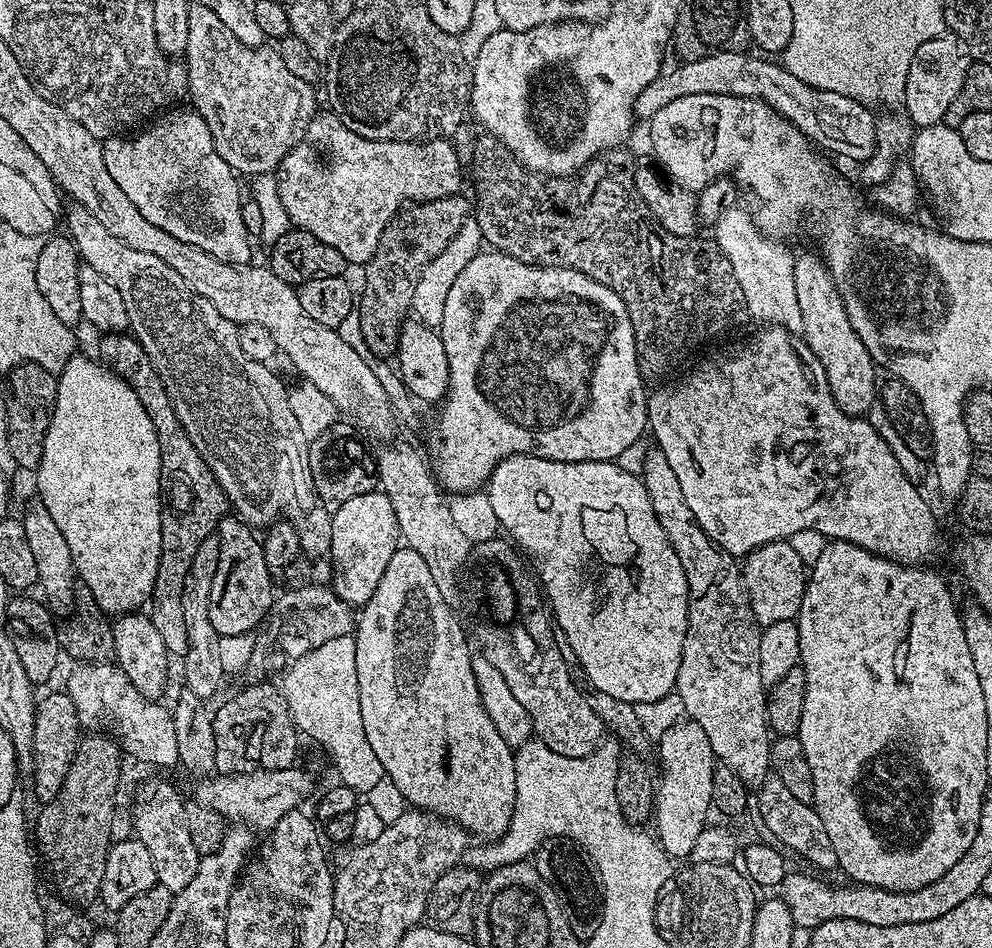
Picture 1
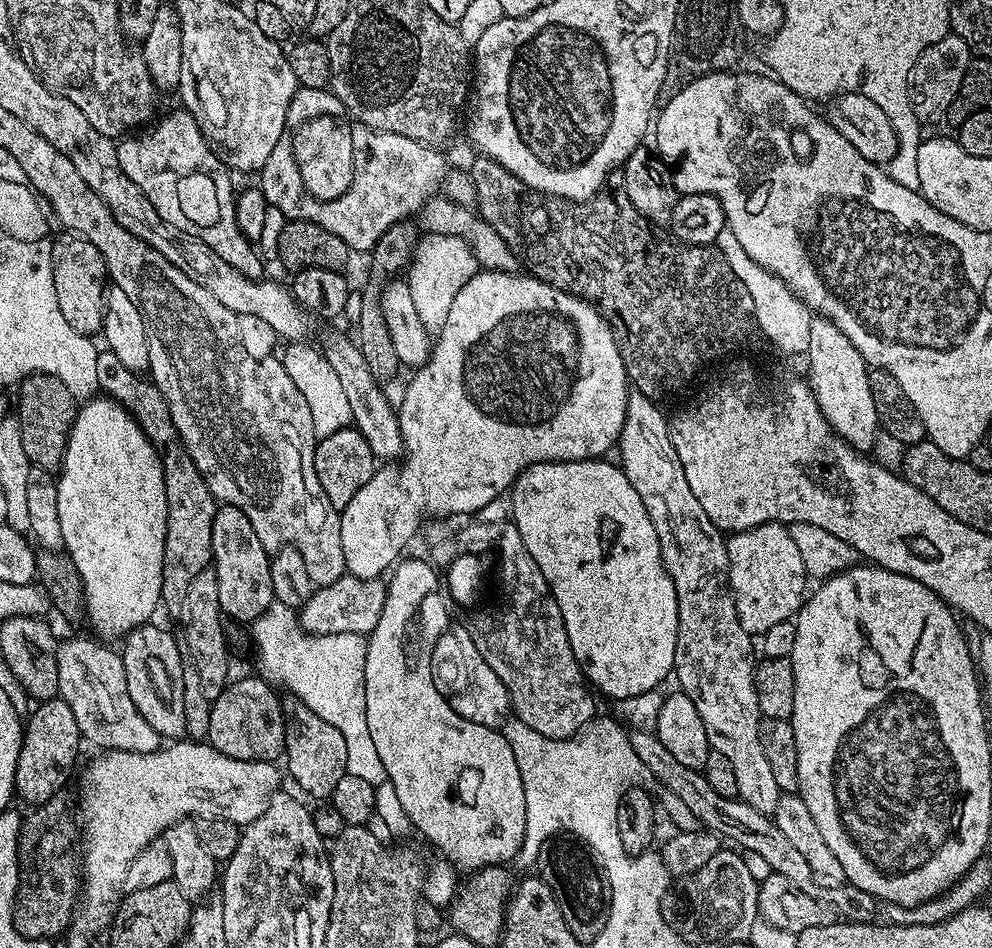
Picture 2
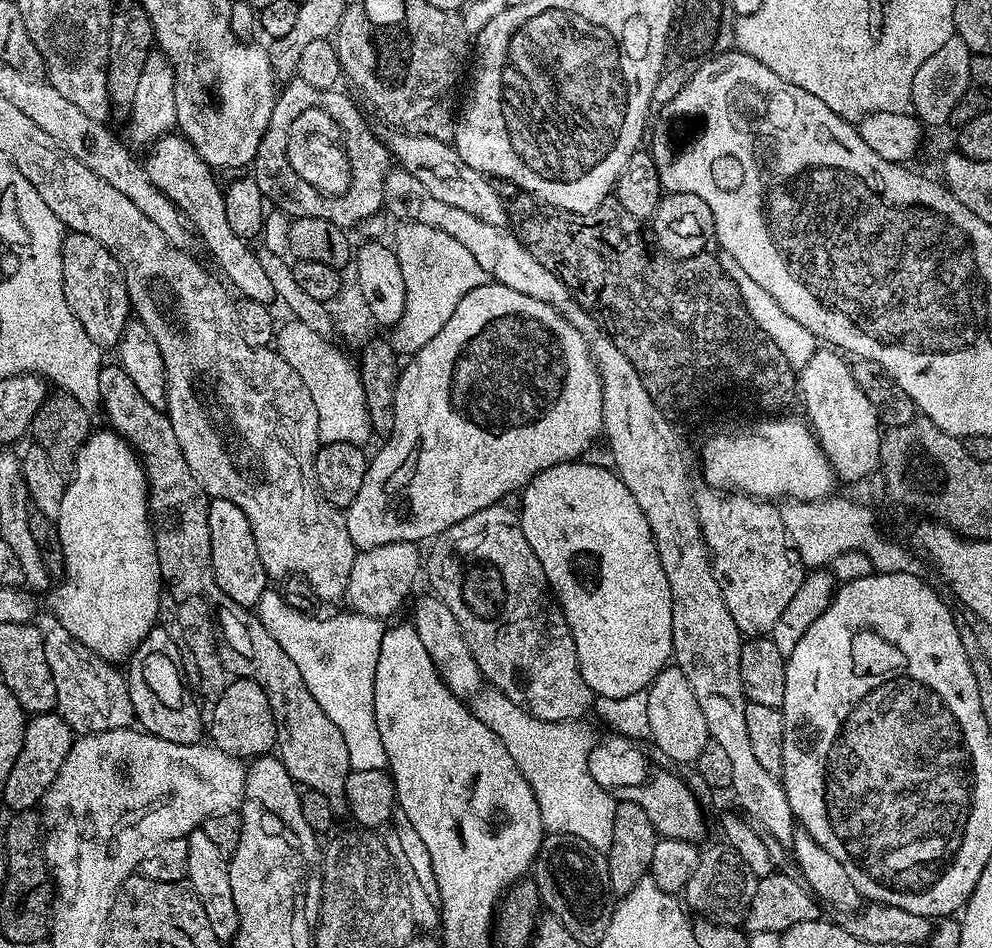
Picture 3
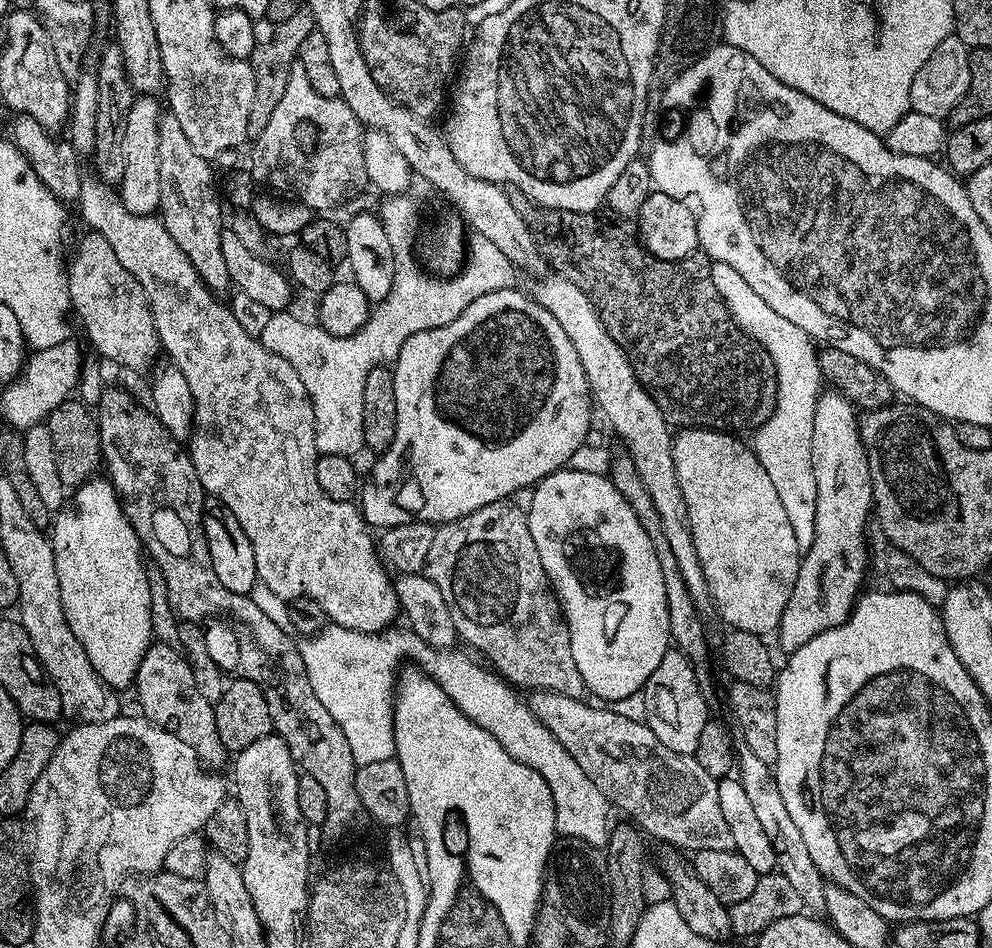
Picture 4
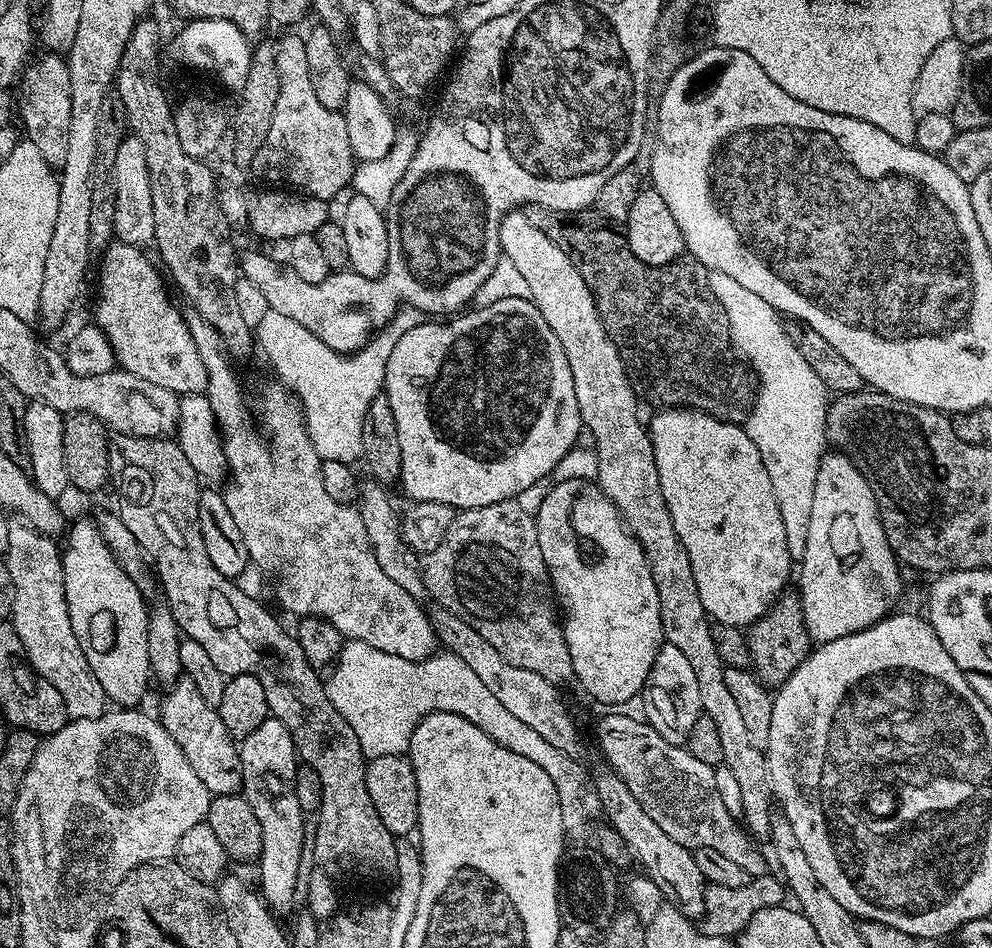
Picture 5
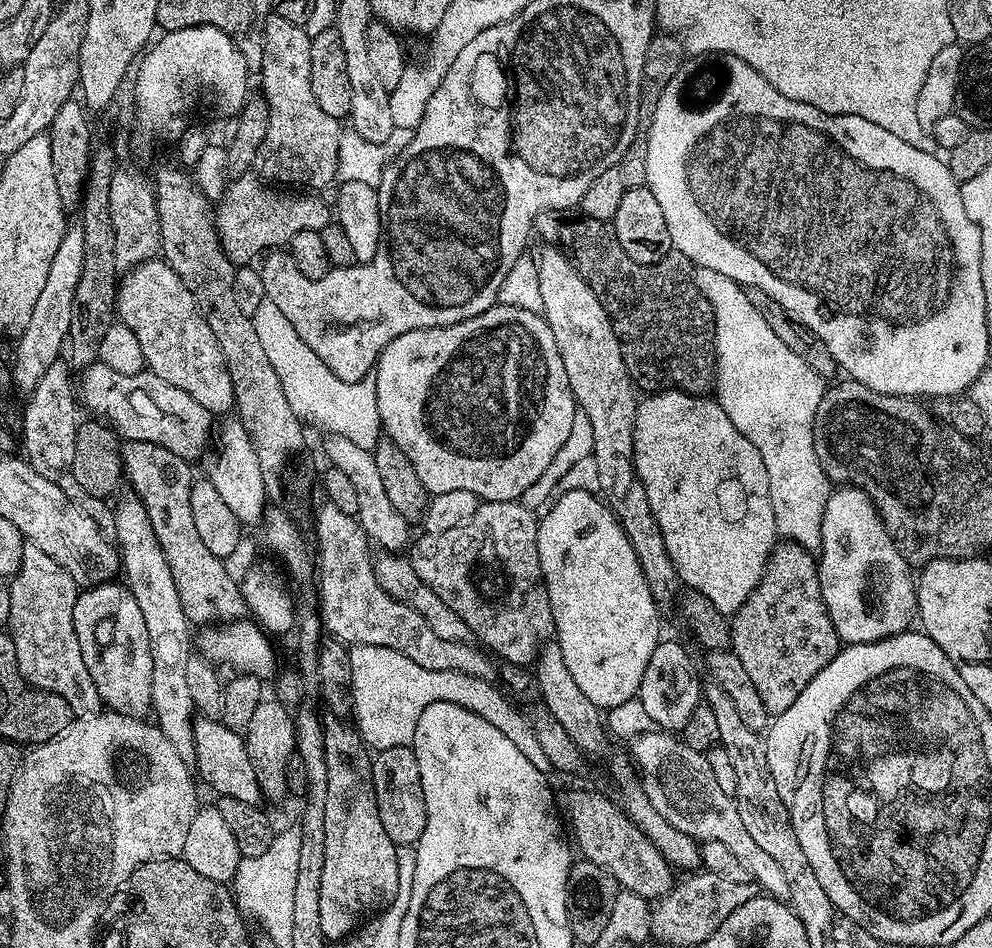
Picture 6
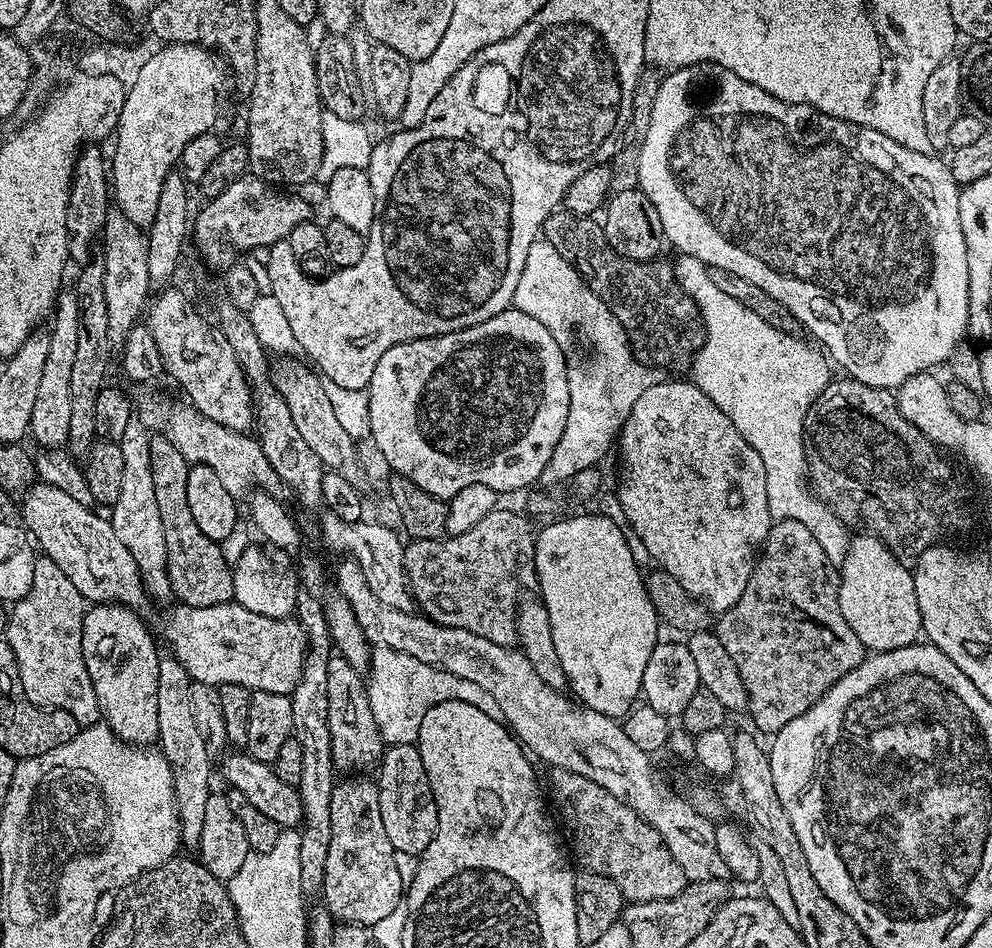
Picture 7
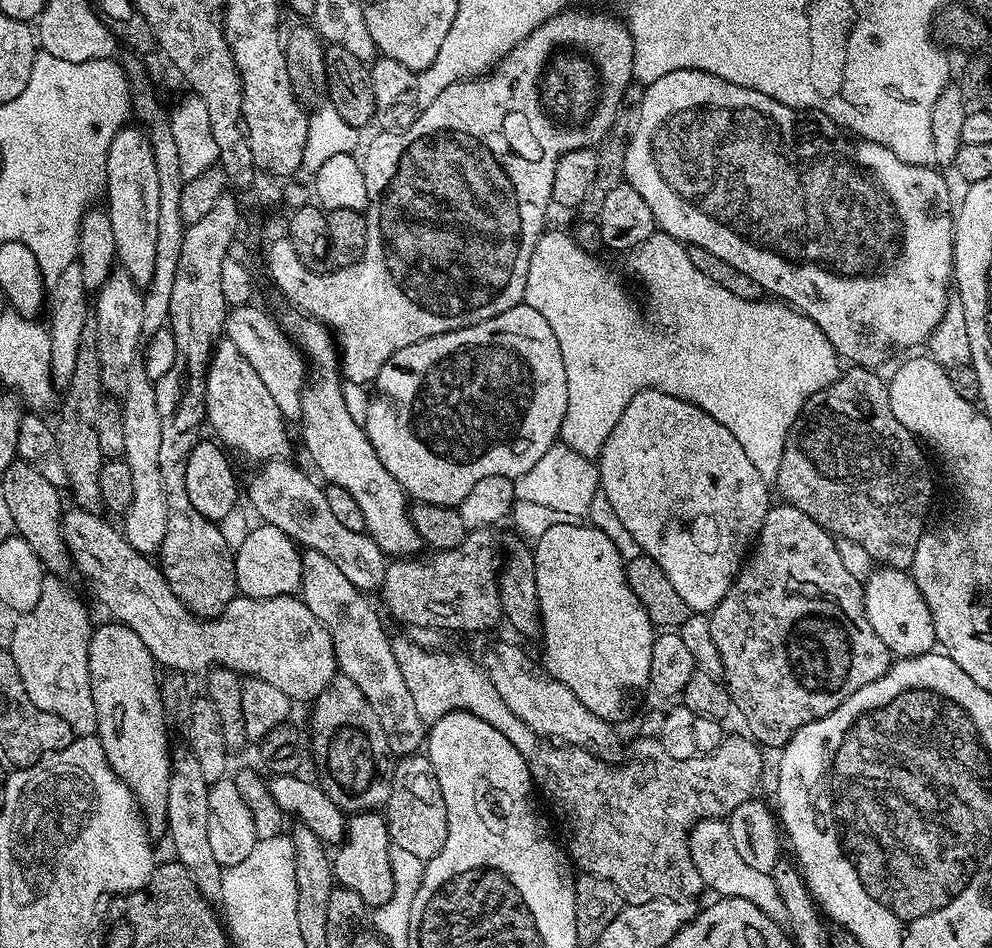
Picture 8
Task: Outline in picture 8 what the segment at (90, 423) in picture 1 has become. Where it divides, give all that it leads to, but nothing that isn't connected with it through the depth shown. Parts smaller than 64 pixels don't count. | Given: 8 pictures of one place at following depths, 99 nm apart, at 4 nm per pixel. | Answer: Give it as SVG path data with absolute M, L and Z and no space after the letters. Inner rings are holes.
M119 622L107 623L93 631L88 647L96 736L114 774L118 774L118 778L126 782L135 794L148 835L163 837L168 827L172 754L168 744L168 724L164 721L165 697L162 695L161 681L156 681L158 665L134 630Z

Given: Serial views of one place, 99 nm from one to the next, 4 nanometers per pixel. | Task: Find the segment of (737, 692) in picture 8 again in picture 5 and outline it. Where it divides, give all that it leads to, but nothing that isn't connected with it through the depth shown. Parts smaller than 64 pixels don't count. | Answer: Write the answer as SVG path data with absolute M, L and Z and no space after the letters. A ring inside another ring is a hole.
M796 594L781 596L767 614L747 629L746 635L752 659L751 671L755 672L761 684L772 690L779 689L780 685L788 681L790 674L794 674L794 670L798 670L800 663L808 657L814 644L812 637L808 635L804 611L799 595Z

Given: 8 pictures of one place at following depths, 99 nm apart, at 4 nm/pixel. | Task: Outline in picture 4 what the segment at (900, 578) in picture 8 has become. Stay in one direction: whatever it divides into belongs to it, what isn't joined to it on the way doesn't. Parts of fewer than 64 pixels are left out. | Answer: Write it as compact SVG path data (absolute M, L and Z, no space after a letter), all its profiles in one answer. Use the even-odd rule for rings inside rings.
M835 390L825 391L814 410L810 453L814 482L818 486L814 542L810 550L803 553L794 594L790 594L786 610L782 610L778 637L784 654L796 652L806 646L810 638L834 626L842 626L862 595L864 575L868 572L864 527L868 520L870 524L870 513L874 508L870 466L860 437L857 409Z

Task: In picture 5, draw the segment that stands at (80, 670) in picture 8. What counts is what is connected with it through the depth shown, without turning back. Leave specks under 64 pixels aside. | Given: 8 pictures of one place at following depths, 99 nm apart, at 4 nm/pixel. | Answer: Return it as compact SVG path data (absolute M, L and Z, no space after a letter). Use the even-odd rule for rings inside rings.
M12 514L8 521L10 546L6 563L14 582L10 623L18 638L22 638L24 655L37 674L62 694L62 702L71 719L98 718L106 711L106 697L86 662L86 654L82 654L78 638L74 638L74 626L70 626L61 549L58 544L56 548L57 541L53 537L38 531L25 516Z

